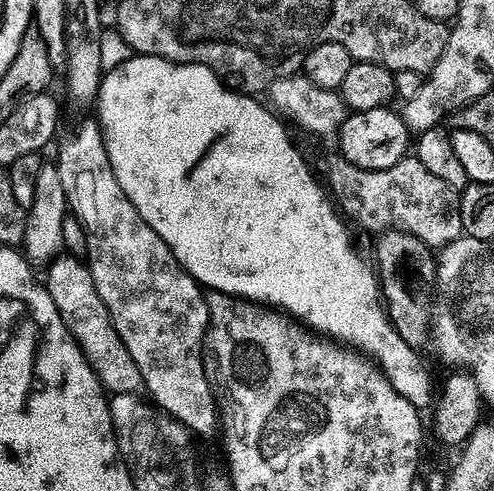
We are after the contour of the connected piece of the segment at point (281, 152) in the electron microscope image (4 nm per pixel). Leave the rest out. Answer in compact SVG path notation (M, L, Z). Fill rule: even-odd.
M131 54L128 57L128 60L121 61L112 72L111 69L104 71L103 80L99 83L97 119L103 130L103 141L105 150L109 154L111 169L113 174L117 174L117 182L121 182L121 190L125 190L125 198L129 198L137 214L141 214L141 218L145 218L145 222L149 222L149 226L153 226L153 230L161 234L165 246L169 246L173 258L177 258L179 265L204 289L223 292L226 296L254 302L259 306L270 306L280 313L288 312L289 315L304 320L313 331L320 332L323 336L332 336L333 339L356 348L356 350L351 349L356 353L368 352L379 363L378 371L382 379L391 384L393 390L399 392L400 396L404 396L416 406L423 406L427 399L430 401L433 396L431 380L419 366L420 353L409 350L407 345L400 341L381 299L379 278L374 267L368 261L366 264L362 254L355 249L355 244L351 241L351 236L341 220L343 218L337 213L332 199L325 193L312 165L311 168L307 165L306 158L299 153L298 146L291 141L291 136L287 133L288 125L276 116L266 103L258 104L255 101L258 99L254 95L228 88L216 72L205 66L178 64L156 56Z

